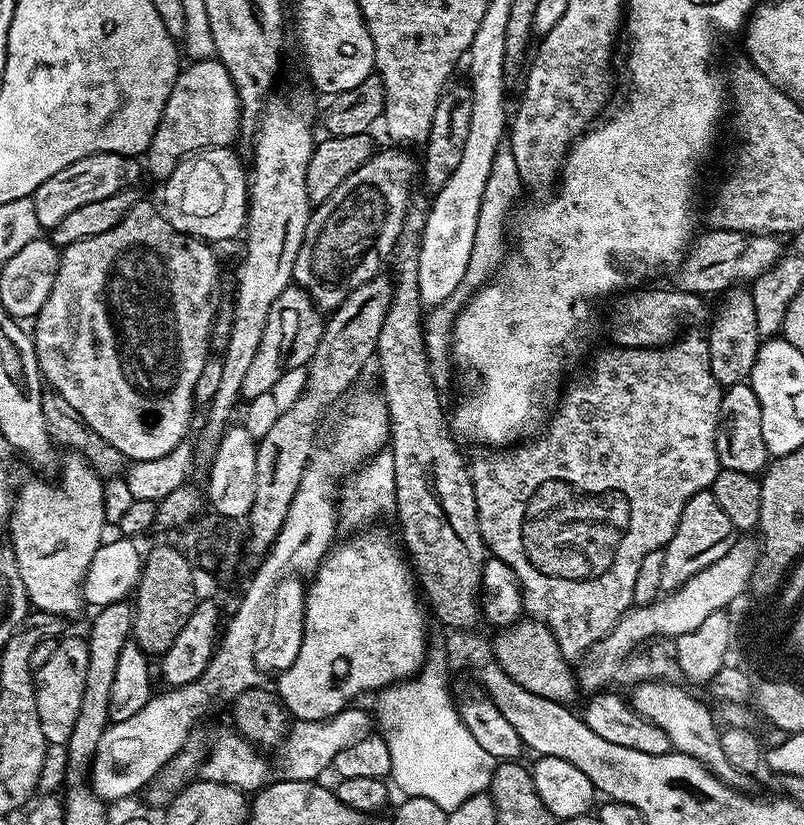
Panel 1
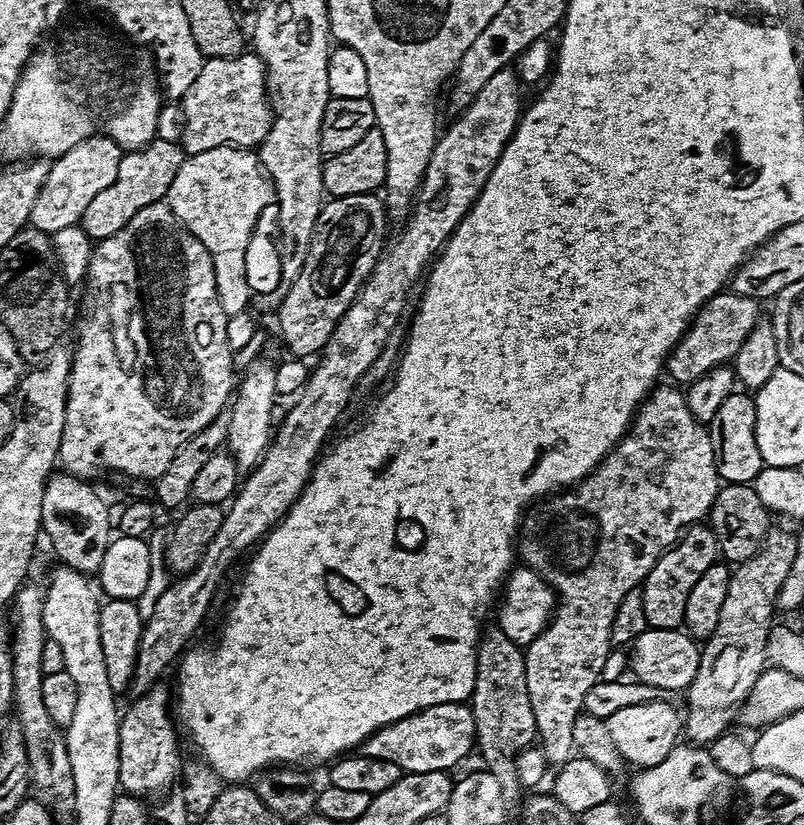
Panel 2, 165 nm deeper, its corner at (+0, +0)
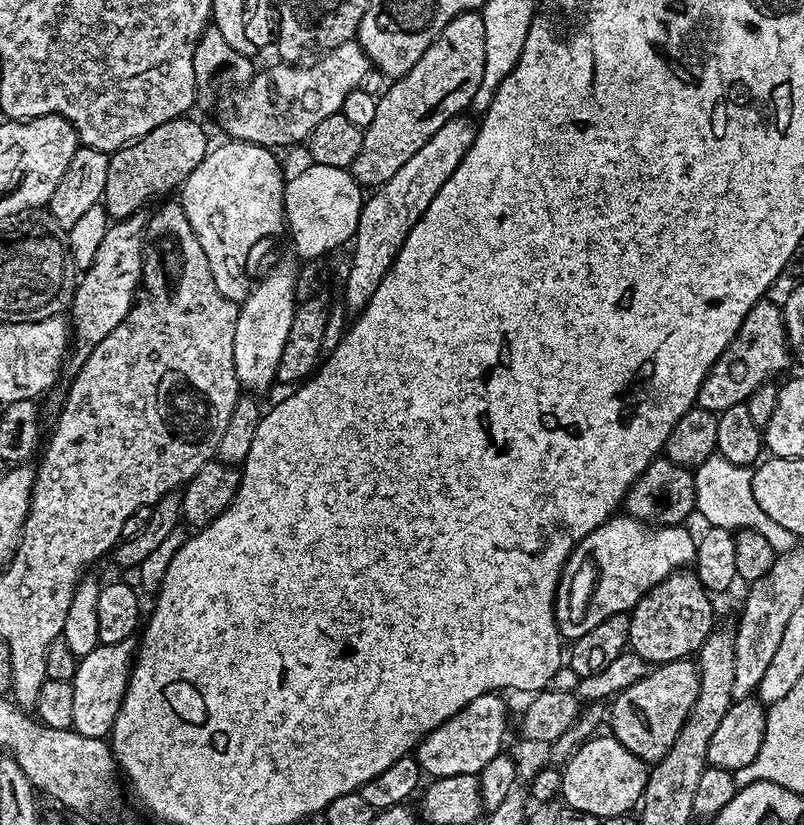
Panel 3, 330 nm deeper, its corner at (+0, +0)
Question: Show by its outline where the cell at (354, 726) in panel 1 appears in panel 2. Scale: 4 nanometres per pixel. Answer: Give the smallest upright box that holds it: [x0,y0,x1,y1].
[359,700,476,772]

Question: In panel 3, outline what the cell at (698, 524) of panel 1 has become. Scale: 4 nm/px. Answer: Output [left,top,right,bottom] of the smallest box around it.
[628,571,714,666]

